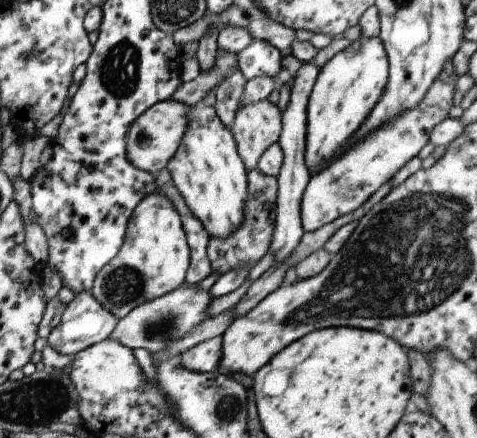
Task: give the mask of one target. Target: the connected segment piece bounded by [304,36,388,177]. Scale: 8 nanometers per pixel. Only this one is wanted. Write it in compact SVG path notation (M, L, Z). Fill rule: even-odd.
M360 36L319 69L306 106L304 165L310 177L326 161L341 156L342 147L380 99L387 79L387 55L378 36Z

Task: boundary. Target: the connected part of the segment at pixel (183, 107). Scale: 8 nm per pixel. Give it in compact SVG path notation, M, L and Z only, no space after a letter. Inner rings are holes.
M165 99L142 112L127 129L125 137L127 160L135 168L150 173L159 172L161 168L165 168L168 160L175 154L179 143L182 142L187 128L189 110L186 104Z

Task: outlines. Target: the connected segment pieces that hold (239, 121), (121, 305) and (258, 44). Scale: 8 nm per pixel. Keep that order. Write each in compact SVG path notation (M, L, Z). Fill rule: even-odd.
M263 99L253 104L239 104L229 126L236 151L248 175L254 175L256 164L264 150L277 142L282 113L271 101Z
M161 191L150 193L133 209L117 254L99 269L89 291L104 309L119 320L133 307L181 287L189 259L190 250L180 216Z
M253 40L249 46L237 53L237 64L244 79L266 76L276 80L276 74L282 69L282 54L265 41Z

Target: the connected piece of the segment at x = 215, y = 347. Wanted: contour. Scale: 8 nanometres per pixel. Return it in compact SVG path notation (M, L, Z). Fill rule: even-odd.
M216 336L179 353L180 366L189 372L206 373L217 370L220 344L221 337Z

